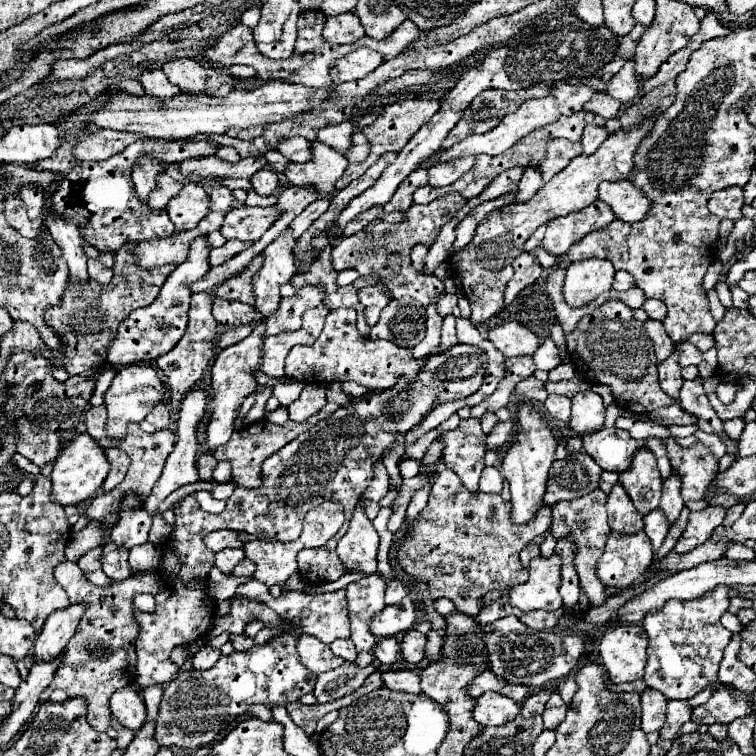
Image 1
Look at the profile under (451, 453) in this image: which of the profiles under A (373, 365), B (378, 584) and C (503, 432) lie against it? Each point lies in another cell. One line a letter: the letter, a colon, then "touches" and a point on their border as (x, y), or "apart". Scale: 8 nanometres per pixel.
A: apart
B: apart
C: touches (486, 442)

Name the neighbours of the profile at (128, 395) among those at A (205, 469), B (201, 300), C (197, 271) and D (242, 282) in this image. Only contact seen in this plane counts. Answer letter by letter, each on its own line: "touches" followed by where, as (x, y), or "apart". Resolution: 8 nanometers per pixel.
A: apart
B: touches (162, 381)
C: touches (134, 363)
D: apart

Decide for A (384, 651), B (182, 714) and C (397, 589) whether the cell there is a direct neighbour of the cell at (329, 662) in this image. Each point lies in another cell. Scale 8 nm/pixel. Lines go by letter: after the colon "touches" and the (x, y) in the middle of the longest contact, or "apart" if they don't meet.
A: apart
B: touches (301, 661)
C: apart

